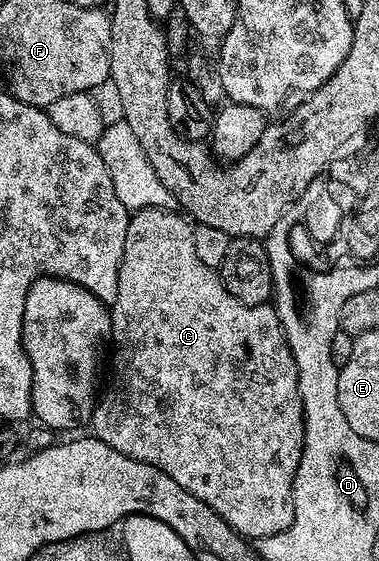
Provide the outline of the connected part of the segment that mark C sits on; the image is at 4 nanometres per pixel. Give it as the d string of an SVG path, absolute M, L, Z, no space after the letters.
M138 209L128 219L126 247L118 271L118 295L110 303L110 312L110 345L116 350L112 353L112 382L105 393L103 390L99 394L92 410L90 429L95 437L114 447L114 451L122 451L122 455L130 455L130 459L150 463L150 467L158 467L158 471L170 475L170 479L174 479L178 487L202 499L206 507L214 507L214 511L218 511L218 515L222 515L222 519L230 523L233 531L245 539L273 537L286 531L286 527L294 524L292 484L298 471L298 463L302 459L304 407L298 387L298 367L284 338L275 308L271 304L247 305L234 299L234 295L230 295L230 291L226 291L226 287L220 282L219 272L206 267L206 263L198 259L198 251L194 251L192 225L179 212L171 209Z

